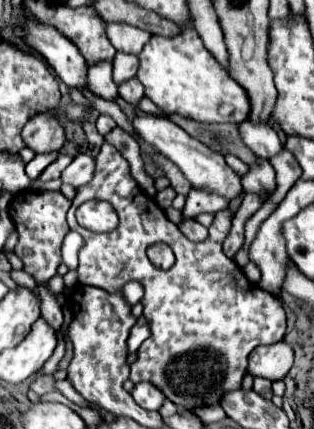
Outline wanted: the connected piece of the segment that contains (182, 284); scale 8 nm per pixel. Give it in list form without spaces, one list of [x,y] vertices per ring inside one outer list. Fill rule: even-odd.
[[[104,142],[102,150],[98,152],[94,162],[96,162],[96,170],[94,170],[92,180],[88,184],[76,188],[72,208],[68,210],[70,230],[78,232],[84,238],[84,246],[78,254],[80,284],[96,286],[106,292],[120,292],[124,288],[124,284],[128,284],[128,282],[132,282],[132,280],[140,282],[144,288],[144,296],[140,302],[144,306],[144,318],[150,324],[150,338],[142,342],[142,346],[138,348],[136,360],[130,364],[130,380],[134,384],[138,384],[138,382],[154,384],[170,402],[174,402],[176,406],[180,406],[184,410],[196,410],[202,406],[218,406],[226,392],[238,390],[242,386],[248,354],[260,344],[274,344],[284,338],[286,312],[282,308],[280,298],[276,298],[270,292],[248,282],[242,268],[224,254],[222,242],[224,242],[226,234],[230,232],[230,224],[234,218],[230,208],[216,214],[216,218],[210,226],[210,236],[204,242],[196,244],[196,242],[188,240],[180,232],[180,228],[166,218],[164,210],[156,204],[154,198],[150,198],[148,194],[142,192],[142,188],[130,174],[130,164],[122,158],[122,154],[114,146]],[[94,198],[106,200],[116,208],[116,212],[120,216],[120,224],[116,230],[98,234],[98,232],[90,232],[90,230],[82,228],[76,222],[76,216],[74,216],[76,208]],[[156,242],[166,242],[174,250],[176,264],[172,266],[172,270],[160,270],[148,260],[146,248]]]

